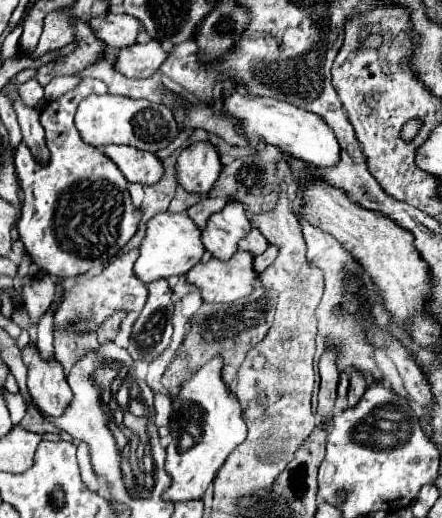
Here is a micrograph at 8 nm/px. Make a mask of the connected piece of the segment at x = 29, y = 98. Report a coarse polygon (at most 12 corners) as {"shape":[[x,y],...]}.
{"shape":[[37,78],[17,86],[25,106],[33,108],[43,98]]}

